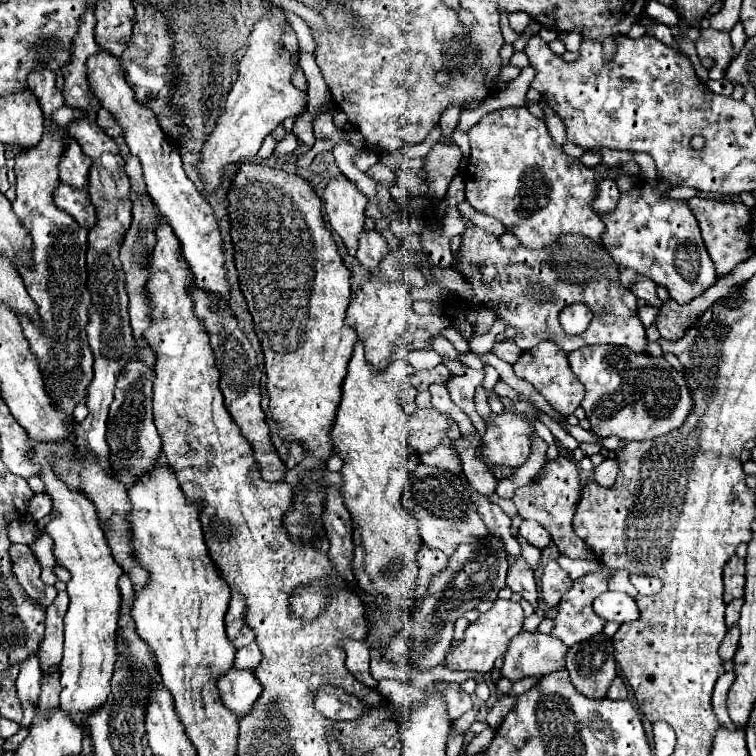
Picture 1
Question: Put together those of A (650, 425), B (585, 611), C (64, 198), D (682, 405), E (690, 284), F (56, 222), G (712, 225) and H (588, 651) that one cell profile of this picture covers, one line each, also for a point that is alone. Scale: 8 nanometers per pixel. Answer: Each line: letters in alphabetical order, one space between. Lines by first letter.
A D
B
C
E
F
G
H

